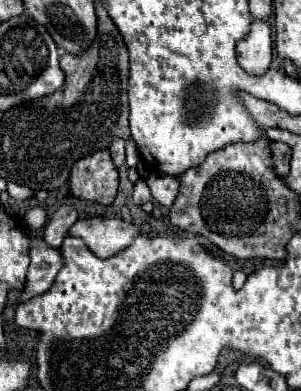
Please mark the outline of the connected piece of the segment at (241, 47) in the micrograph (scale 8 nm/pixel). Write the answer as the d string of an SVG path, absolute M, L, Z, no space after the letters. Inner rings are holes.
M255 20L251 22L249 36L237 42L235 46L237 52L237 62L247 74L261 76L269 64L271 64L271 52L273 52L273 42L271 42L271 28L265 20Z

